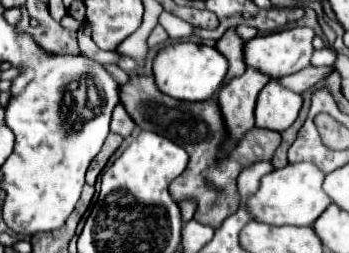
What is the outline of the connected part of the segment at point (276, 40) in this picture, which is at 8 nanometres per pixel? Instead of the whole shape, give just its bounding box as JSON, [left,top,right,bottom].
[244,26,314,78]

